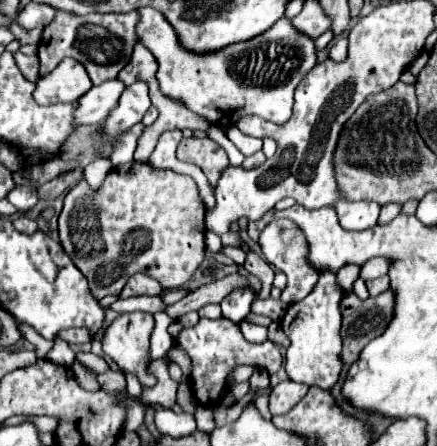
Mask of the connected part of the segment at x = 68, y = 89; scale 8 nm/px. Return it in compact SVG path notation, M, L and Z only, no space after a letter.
M64 58L50 74L40 76L36 82L34 98L38 104L76 102L92 88L88 72L74 58Z

